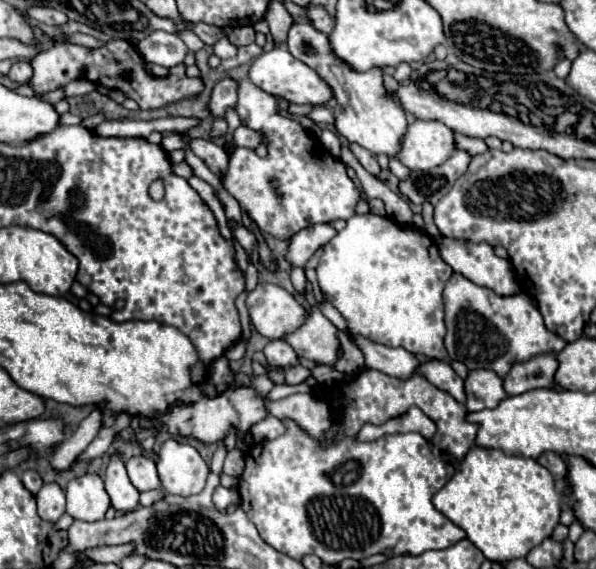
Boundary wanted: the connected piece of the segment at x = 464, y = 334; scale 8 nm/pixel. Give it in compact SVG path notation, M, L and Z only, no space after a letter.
M453 273L443 291L445 301L445 349L451 361L461 361L467 369L491 369L505 377L513 363L531 359L533 355L553 351L559 353L567 341L551 333L543 325L539 309L527 295L499 297L487 287L475 285L461 273Z

